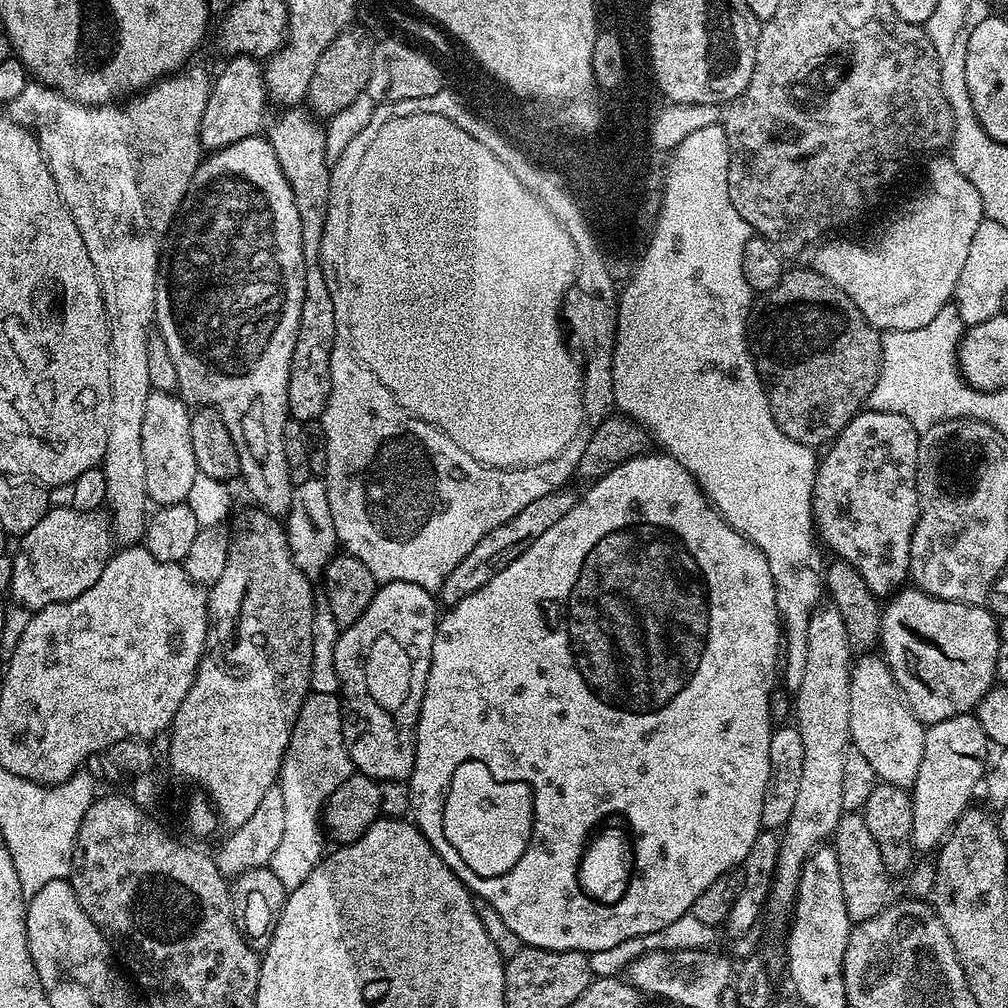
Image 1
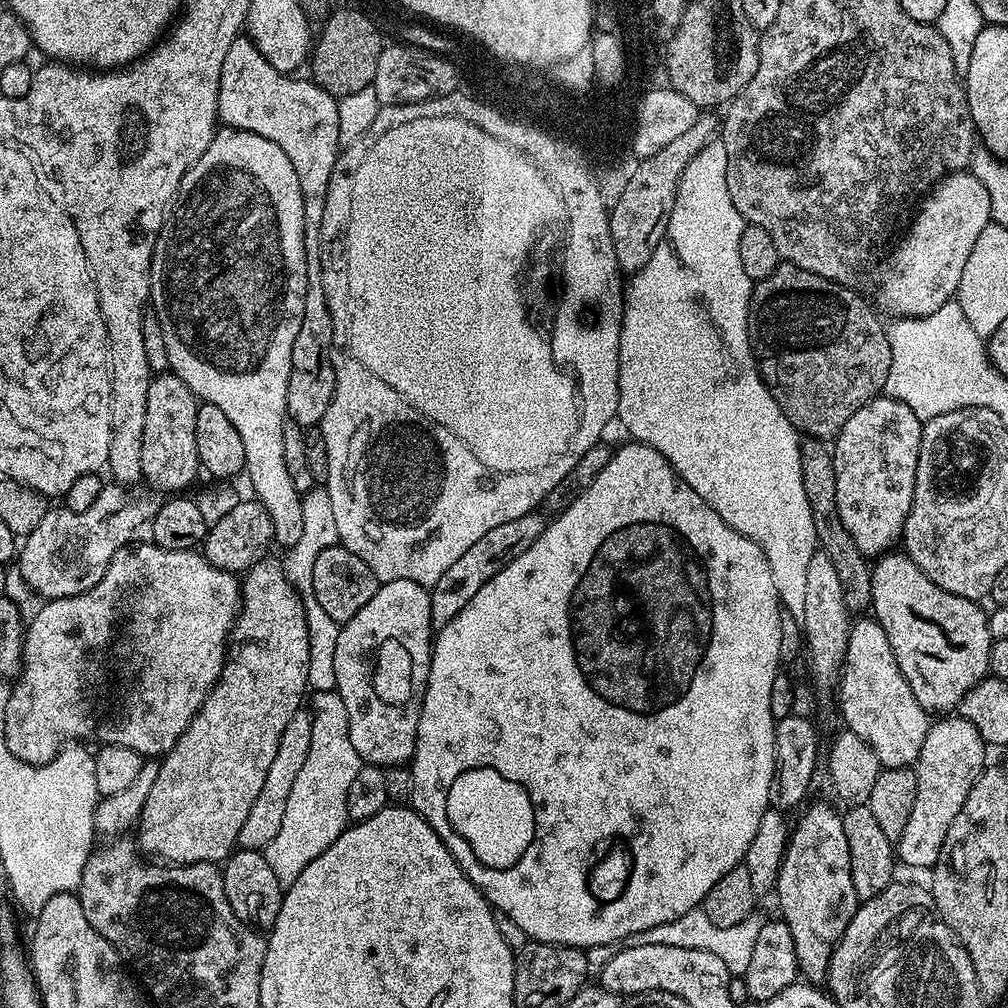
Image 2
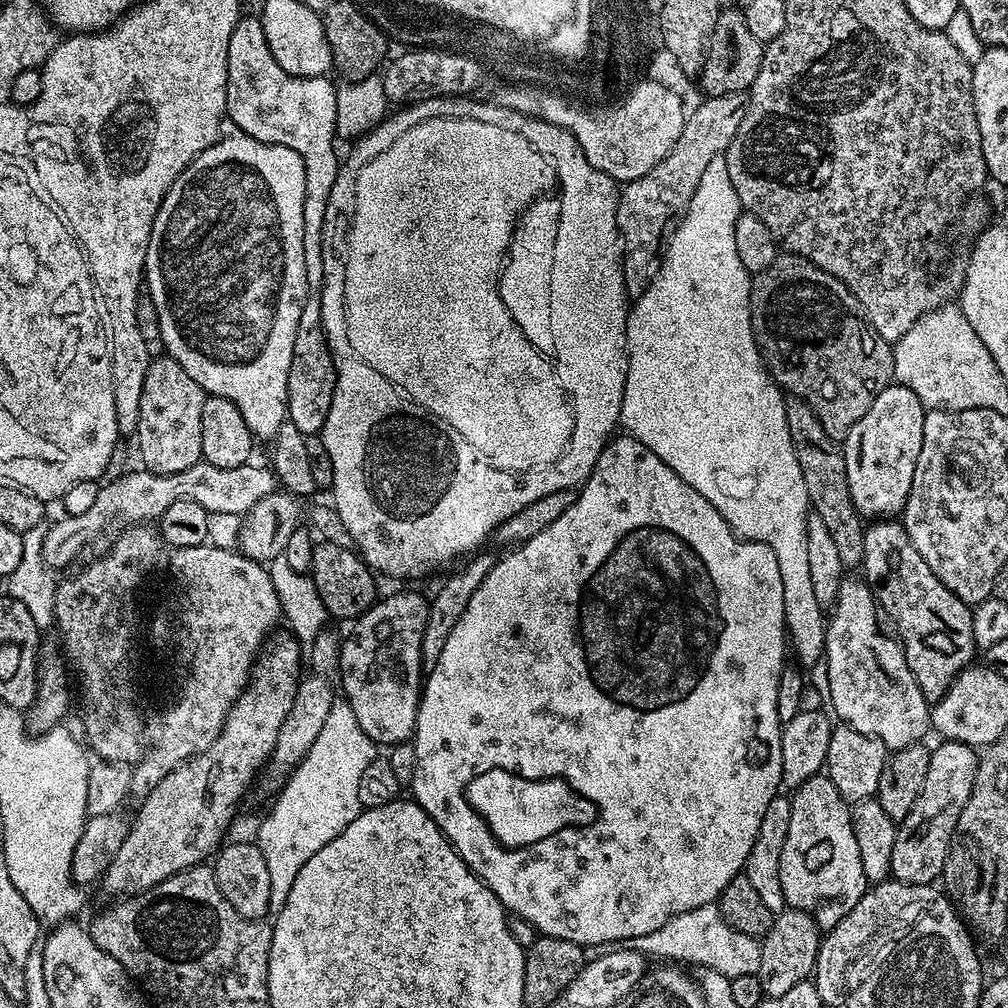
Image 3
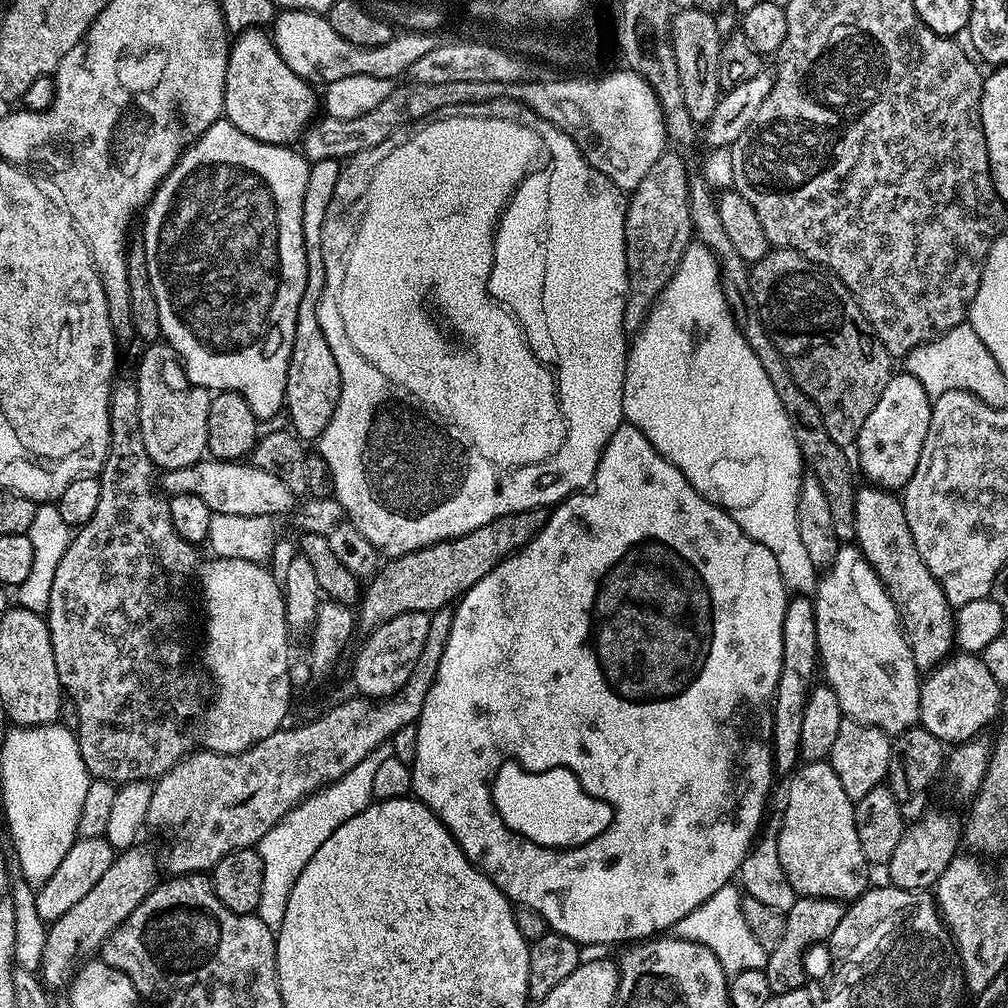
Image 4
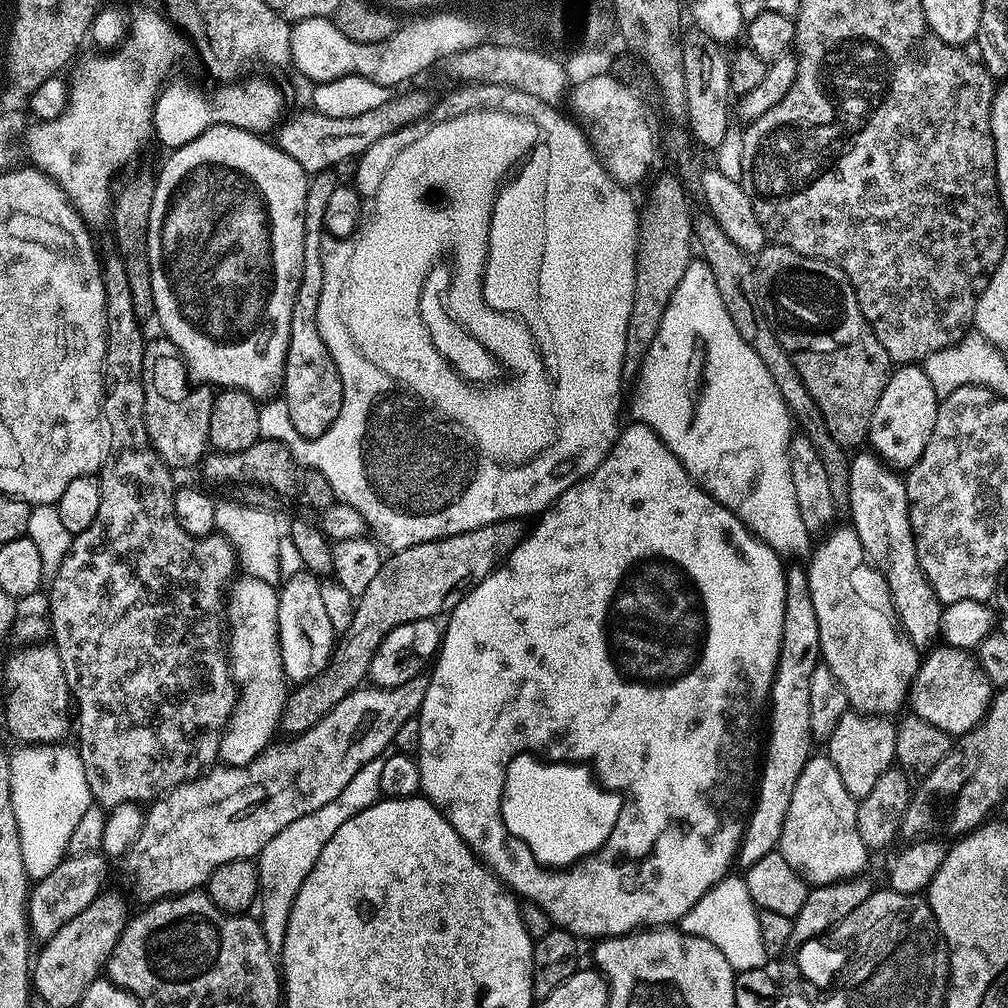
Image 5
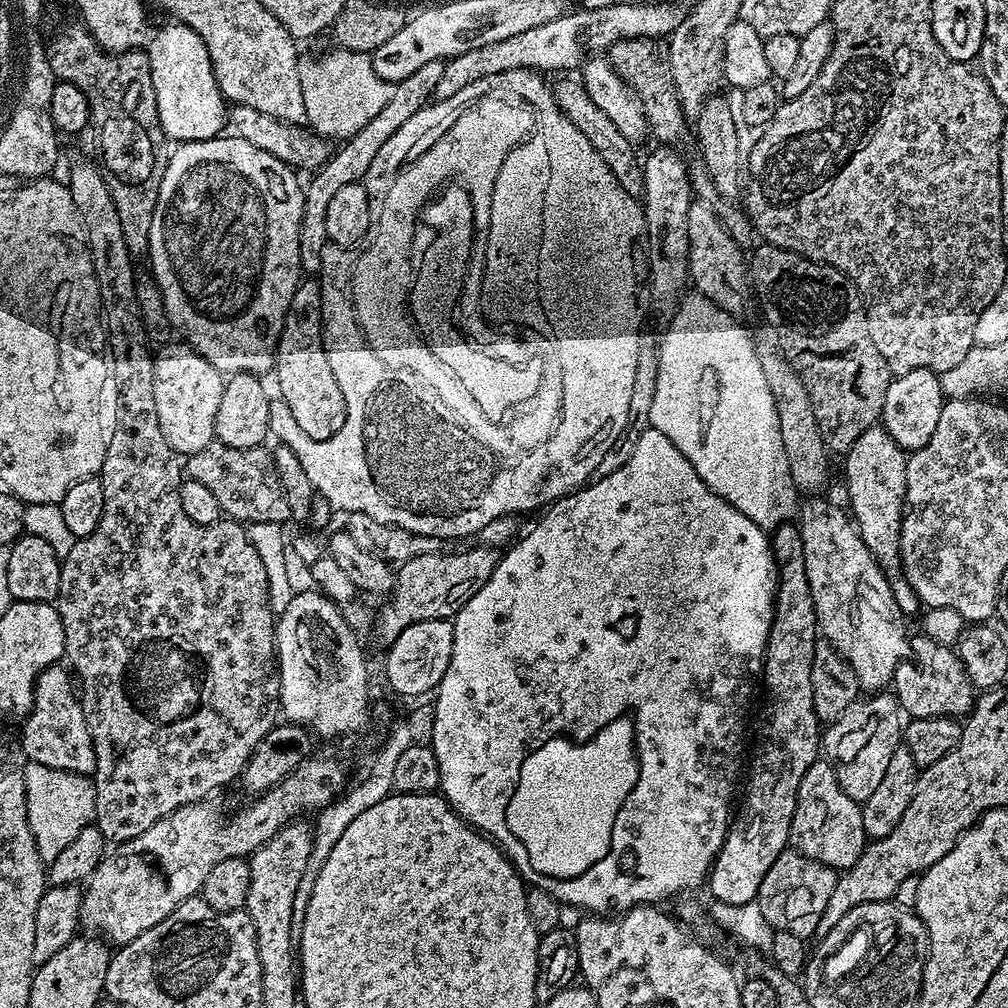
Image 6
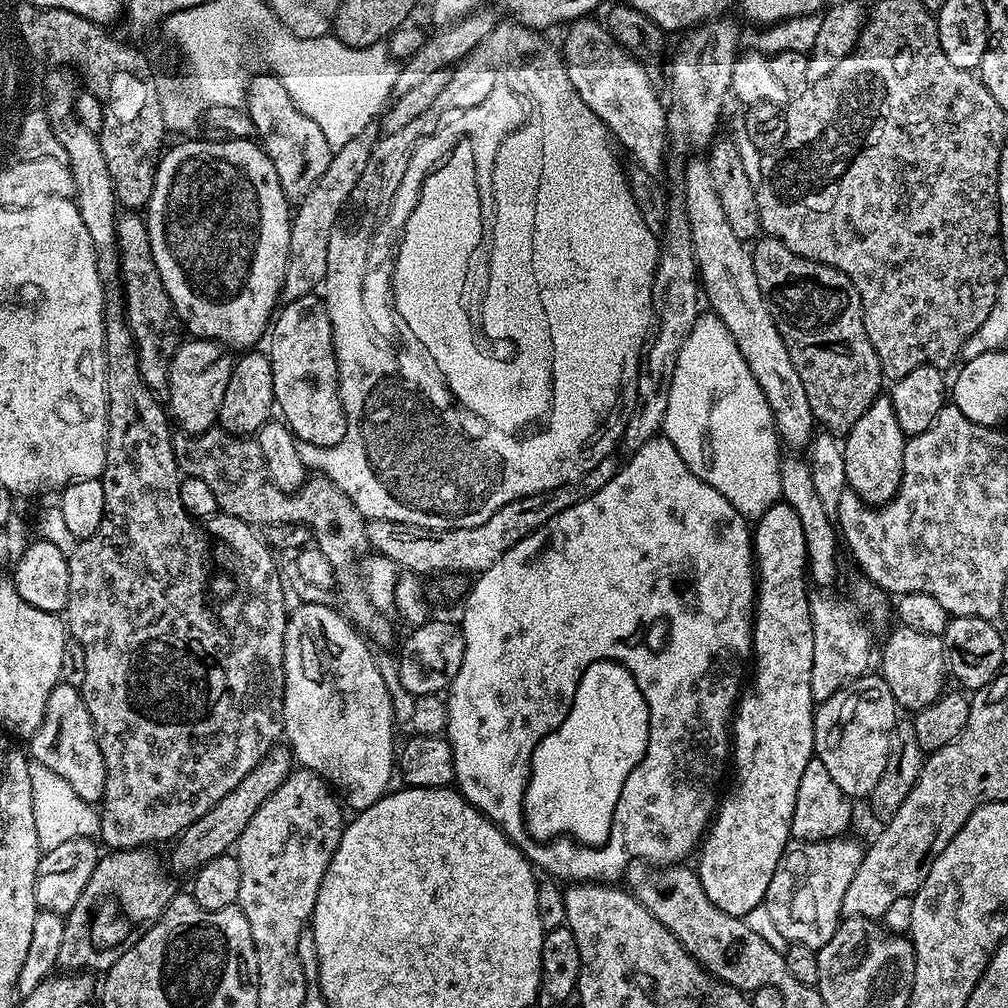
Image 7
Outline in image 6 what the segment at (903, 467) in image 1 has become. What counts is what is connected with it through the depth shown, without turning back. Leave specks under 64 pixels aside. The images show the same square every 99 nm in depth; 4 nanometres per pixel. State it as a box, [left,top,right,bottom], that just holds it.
[879,368,945,453]

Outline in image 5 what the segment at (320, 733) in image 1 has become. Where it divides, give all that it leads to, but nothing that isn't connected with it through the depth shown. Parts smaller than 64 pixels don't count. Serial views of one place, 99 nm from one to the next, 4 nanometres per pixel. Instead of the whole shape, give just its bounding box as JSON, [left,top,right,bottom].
[258,759,383,954]

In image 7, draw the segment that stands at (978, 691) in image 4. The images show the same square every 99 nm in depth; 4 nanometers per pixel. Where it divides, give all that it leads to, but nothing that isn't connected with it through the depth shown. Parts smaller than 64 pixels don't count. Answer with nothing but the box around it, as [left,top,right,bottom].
[879,626,946,714]

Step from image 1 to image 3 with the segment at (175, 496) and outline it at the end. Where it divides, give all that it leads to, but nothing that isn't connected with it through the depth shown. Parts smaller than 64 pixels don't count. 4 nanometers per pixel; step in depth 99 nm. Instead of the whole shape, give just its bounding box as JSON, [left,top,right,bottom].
[134,355,205,474]

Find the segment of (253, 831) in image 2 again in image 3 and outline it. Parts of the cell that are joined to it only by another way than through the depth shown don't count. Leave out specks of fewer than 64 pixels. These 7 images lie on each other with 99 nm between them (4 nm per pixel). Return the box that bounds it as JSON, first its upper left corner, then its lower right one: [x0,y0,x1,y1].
[268,630,341,782]

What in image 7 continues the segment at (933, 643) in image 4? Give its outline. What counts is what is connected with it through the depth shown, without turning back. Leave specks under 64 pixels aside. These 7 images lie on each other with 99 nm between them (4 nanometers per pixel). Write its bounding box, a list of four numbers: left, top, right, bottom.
[842,395,905,505]

